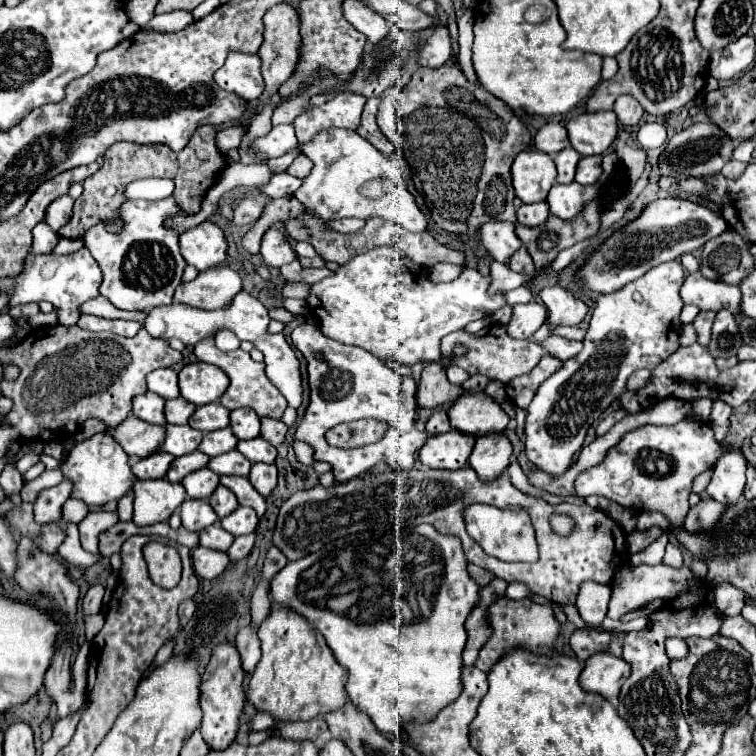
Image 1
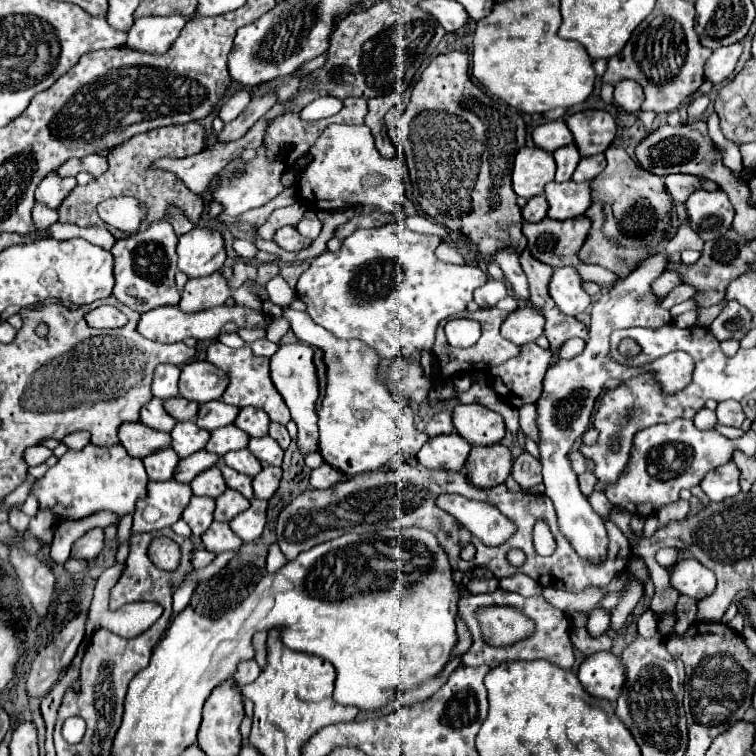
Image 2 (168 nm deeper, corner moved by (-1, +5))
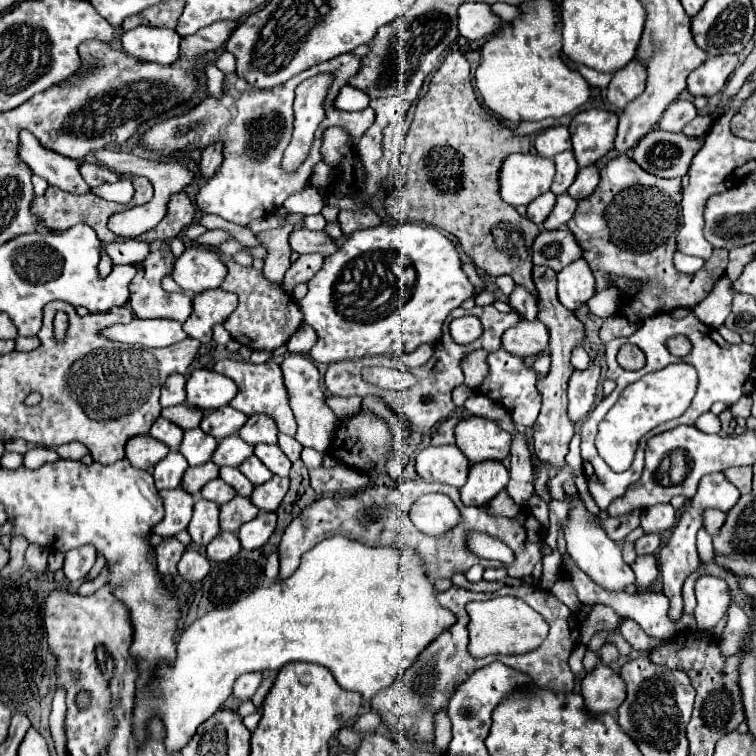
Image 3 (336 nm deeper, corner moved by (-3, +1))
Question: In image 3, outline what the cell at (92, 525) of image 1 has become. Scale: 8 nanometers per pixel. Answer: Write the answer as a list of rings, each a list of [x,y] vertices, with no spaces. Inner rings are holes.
[[[82,546],[82,548],[76,548],[76,550],[70,550],[66,552],[66,558],[64,558],[64,574],[70,582],[74,580],[84,580],[90,572],[90,568],[94,566],[94,560],[96,560],[96,550],[94,546]]]

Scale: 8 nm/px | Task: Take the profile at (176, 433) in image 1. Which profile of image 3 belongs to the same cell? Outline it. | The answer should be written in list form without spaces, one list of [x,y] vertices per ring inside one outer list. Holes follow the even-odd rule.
[[[194,428],[194,430],[184,432],[180,452],[188,460],[190,466],[202,466],[202,464],[210,462],[216,446],[218,446],[216,438],[204,434],[200,428]]]

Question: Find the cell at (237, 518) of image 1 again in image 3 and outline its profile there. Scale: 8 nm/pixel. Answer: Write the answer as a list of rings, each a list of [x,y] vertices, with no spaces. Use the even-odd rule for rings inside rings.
[[[260,512],[254,520],[250,520],[248,524],[244,524],[238,530],[238,538],[242,542],[244,550],[258,550],[262,548],[268,538],[272,536],[274,528],[276,528],[276,514],[274,512]]]

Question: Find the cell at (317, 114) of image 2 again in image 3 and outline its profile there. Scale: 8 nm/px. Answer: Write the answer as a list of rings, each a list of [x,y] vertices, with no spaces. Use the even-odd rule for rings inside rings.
[[[344,86],[340,90],[334,106],[340,108],[340,110],[350,110],[352,112],[352,110],[364,110],[368,106],[368,102],[370,102],[368,94],[364,94],[362,90],[356,90],[352,86]]]

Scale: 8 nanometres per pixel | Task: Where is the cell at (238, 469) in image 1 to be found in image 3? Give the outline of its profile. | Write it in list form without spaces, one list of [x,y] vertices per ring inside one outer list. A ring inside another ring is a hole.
[[[250,456],[246,462],[242,462],[242,464],[240,464],[240,472],[242,472],[254,486],[264,484],[264,482],[268,482],[268,480],[272,478],[272,472],[270,472],[256,456]]]

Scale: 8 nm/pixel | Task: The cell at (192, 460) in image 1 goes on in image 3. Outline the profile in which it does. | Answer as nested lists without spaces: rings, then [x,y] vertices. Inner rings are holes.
[[[208,462],[204,466],[190,466],[186,472],[184,472],[184,478],[182,478],[182,488],[192,494],[192,496],[198,496],[202,486],[210,480],[218,478],[218,466],[214,462]]]

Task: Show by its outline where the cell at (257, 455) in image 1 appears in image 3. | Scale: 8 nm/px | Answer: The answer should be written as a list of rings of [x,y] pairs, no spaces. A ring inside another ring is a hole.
[[[258,444],[254,448],[254,454],[260,458],[260,462],[276,476],[288,476],[290,474],[290,460],[286,454],[278,448],[278,444]]]

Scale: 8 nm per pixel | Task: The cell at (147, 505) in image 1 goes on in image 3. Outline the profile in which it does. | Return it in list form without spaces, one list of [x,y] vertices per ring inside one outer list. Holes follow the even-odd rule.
[[[174,488],[174,490],[160,490],[160,496],[164,500],[164,510],[166,516],[160,524],[154,526],[154,532],[160,536],[174,536],[180,530],[186,530],[190,518],[192,518],[192,506],[194,506],[194,498],[182,490],[182,488]]]

